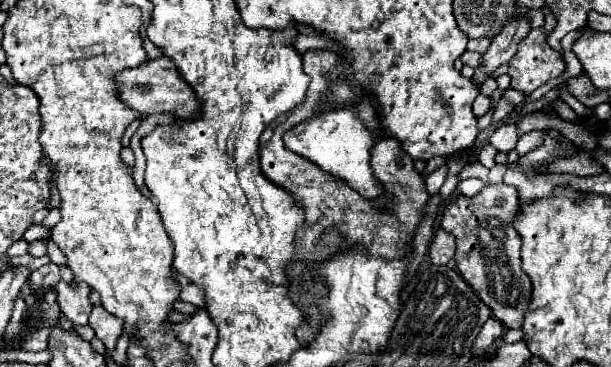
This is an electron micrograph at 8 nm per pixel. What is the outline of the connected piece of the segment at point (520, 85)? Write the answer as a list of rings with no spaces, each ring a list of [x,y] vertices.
[[[530,30],[526,38],[518,42],[518,52],[510,60],[512,88],[532,94],[542,84],[560,78],[566,72],[564,56],[550,48],[546,30]]]

